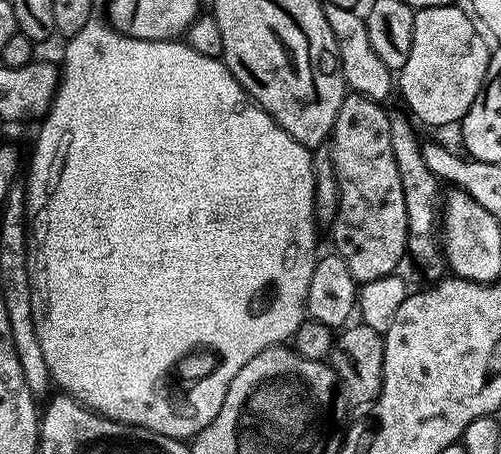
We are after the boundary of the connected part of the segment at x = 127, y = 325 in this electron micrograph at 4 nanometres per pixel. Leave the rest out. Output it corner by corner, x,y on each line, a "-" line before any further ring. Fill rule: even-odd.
92,18
85,26
81,26
78,34
66,41
59,86
42,121
43,129
35,140
31,173
27,180
25,176
27,220
29,236
33,241
33,322
37,326
41,351
45,354
45,366
49,366
54,387
55,384
59,387
56,389
79,401
83,407
122,424
148,428
150,432
160,432
163,436
191,438
201,425
217,418
217,410
221,410
221,402
225,402
225,390
229,390
229,382
233,382
237,370
241,370
249,358
261,354
261,350
290,341
307,316
309,281
313,279
317,259
317,225
313,206
315,187
311,161
313,152
293,139
260,104
251,99
222,59
197,54
197,50
178,39
138,40
122,36
100,20
-
267,287
275,291
275,297
267,304
267,316
254,316
251,303
255,295
-
194,348
212,348
223,359
208,376
201,377
192,386
187,396
187,404
192,414
199,419
198,422
174,416
167,409
167,400
163,397
163,379
167,371

